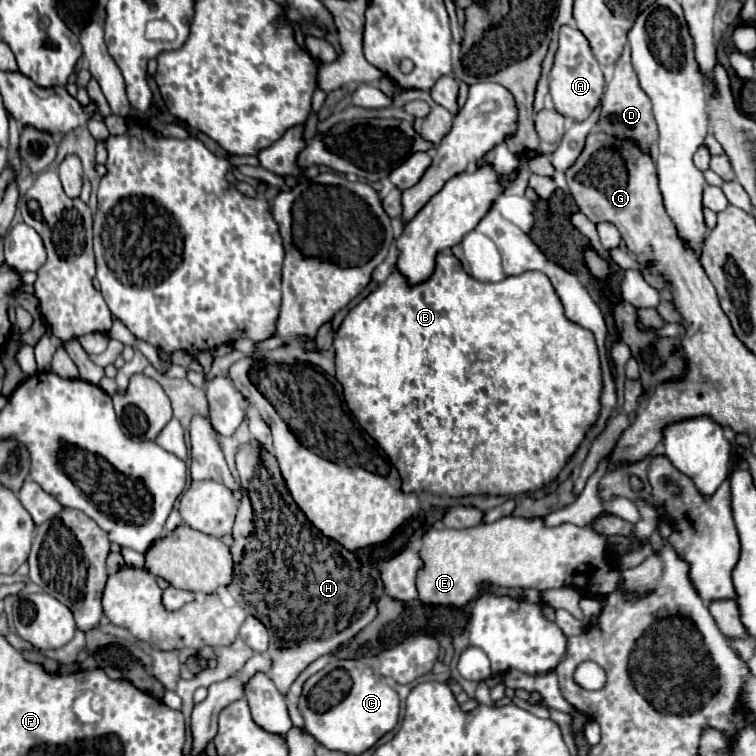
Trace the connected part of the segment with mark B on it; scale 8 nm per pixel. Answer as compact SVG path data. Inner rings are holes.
M438 254L436 270L430 280L408 286L406 278L398 272L392 272L388 280L368 294L356 308L344 318L338 336L334 340L336 348L336 378L344 386L344 400L350 412L358 418L360 426L378 442L386 452L390 462L396 466L402 478L404 492L430 492L438 496L472 496L472 494L490 494L490 496L510 496L522 492L538 492L554 482L560 470L578 450L586 432L596 424L600 412L600 394L602 394L602 370L598 360L598 348L594 334L568 322L564 316L562 302L548 280L540 272L524 272L520 276L508 276L502 282L476 282L462 268L462 262L452 254Z

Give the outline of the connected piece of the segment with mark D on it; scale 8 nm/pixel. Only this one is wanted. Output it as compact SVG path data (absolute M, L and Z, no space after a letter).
M626 46L620 60L614 66L614 76L606 86L606 92L602 96L602 110L600 110L600 128L602 132L616 136L616 138L628 138L634 140L642 148L650 148L652 142L658 136L656 122L652 116L652 104L646 92L640 88L636 72L630 62L630 48Z

